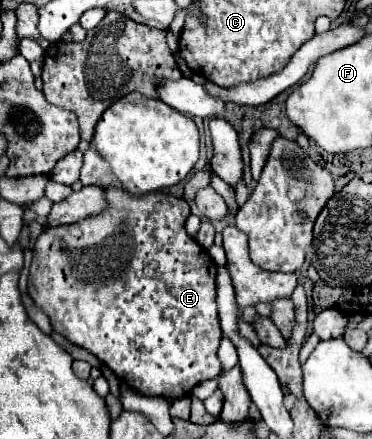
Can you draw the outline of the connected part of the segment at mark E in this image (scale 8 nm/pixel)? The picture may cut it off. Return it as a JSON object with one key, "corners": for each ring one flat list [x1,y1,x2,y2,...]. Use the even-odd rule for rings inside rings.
{"corners":[[116,188,106,190,106,196,110,208,104,214,70,226,46,228,38,236,28,276,28,294,48,314,54,332,92,352,130,388,144,396,174,400,190,396,196,384,220,374,220,360,216,356,220,342,216,310,218,268,208,252,186,234,184,222,190,208,182,198,164,192,132,196]]}

